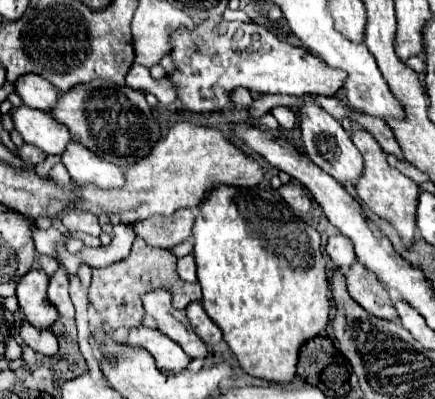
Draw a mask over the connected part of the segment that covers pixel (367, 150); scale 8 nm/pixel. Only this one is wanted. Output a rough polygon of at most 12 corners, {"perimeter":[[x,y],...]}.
{"perimeter":[[352,135],[364,157],[358,197],[416,241],[418,185],[390,167],[378,141]]}

